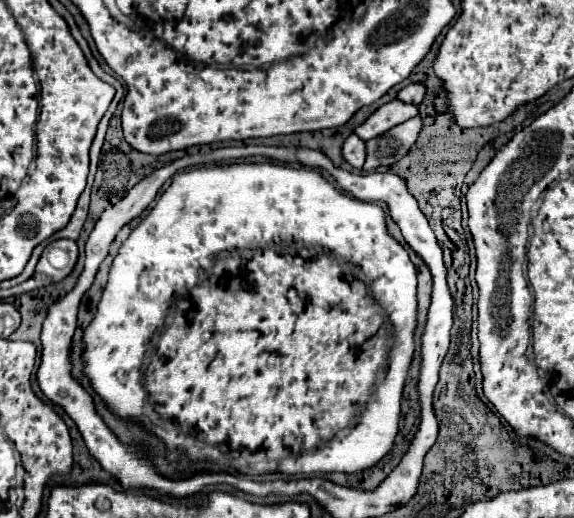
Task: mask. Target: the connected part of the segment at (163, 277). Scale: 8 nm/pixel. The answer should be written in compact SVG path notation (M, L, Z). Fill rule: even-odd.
M264 161L264 163L232 163L232 165L212 165L212 167L194 167L194 169L186 169L182 173L178 173L170 187L160 195L160 199L154 203L154 207L150 209L150 213L132 229L130 237L122 243L122 247L118 249L118 255L114 257L110 265L110 273L108 273L108 283L102 291L102 297L98 301L98 307L96 307L96 313L90 321L90 325L84 329L84 335L82 335L82 363L84 363L84 375L88 377L92 389L98 393L98 397L106 403L106 407L122 421L132 421L134 425L142 425L146 431L150 431L152 435L156 435L164 445L166 445L166 459L170 461L175 467L175 471L184 473L187 470L190 463L194 461L211 461L219 465L225 465L226 469L232 469L245 474L260 474L270 473L270 471L280 471L280 473L286 473L286 475L316 475L316 473L346 473L346 475L352 475L352 473L358 473L358 471L366 471L370 467L374 467L394 445L394 439L398 435L398 421L400 421L400 401L402 401L402 391L404 391L404 385L406 385L406 377L408 377L408 369L410 369L410 363L412 363L412 357L414 357L414 329L416 329L416 311L418 311L418 299L416 299L416 267L414 263L410 261L408 257L408 251L388 233L388 227L386 227L386 217L384 217L384 211L380 205L376 203L370 203L370 201L360 201L360 199L354 199L354 197L348 197L344 193L340 193L332 183L328 183L324 179L324 175L320 175L318 169L306 169L306 167L290 167L290 165L278 165L274 161ZM394 347L400 347L400 361L388 361L390 359L390 351ZM380 373L386 373L386 377L378 383L376 387L376 381L378 381L378 375ZM146 399L148 399L148 405L158 413L152 413L152 419L148 422L148 407L146 407L146 413L144 413L144 405L146 405ZM180 431L194 431L196 437L206 443L206 445L220 445L220 447L206 447L202 445L200 441L194 441L191 436L184 436Z

